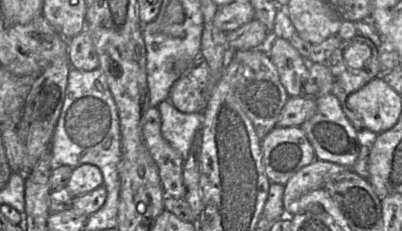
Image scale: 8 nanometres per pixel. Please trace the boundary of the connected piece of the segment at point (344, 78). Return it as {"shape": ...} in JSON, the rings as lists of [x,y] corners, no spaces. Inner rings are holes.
{"shape":[[[341,41],[340,45],[324,62],[333,77],[332,92],[340,101],[343,112],[354,127],[359,131],[364,131],[362,121],[358,115],[347,105],[347,98],[350,94],[358,91],[367,85],[374,78],[381,76],[379,55],[380,50],[372,49],[372,55],[362,69],[350,72],[345,64],[344,54],[351,44],[350,41]]]}

